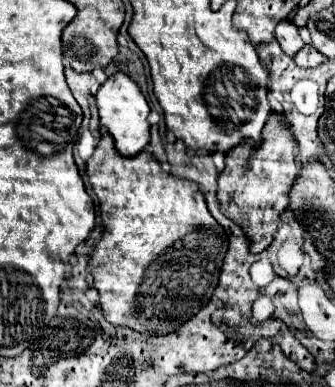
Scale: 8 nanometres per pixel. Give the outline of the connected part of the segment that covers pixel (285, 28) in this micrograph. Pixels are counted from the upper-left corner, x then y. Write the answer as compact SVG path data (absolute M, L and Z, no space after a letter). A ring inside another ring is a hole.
M281 20L275 28L275 40L281 44L283 52L291 58L305 46L305 42L299 36L299 28L291 20Z

